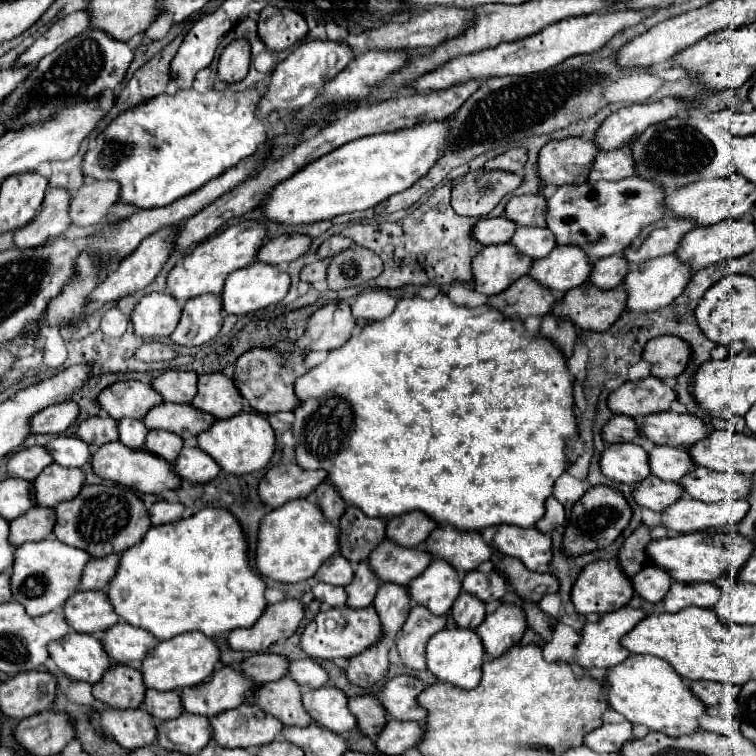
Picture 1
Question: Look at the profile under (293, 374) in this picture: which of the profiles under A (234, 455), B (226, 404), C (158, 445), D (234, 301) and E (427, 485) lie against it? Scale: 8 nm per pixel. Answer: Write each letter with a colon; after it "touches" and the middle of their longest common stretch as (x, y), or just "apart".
A: touches (260, 413)
B: touches (238, 388)
C: apart
D: apart
E: touches (295, 390)

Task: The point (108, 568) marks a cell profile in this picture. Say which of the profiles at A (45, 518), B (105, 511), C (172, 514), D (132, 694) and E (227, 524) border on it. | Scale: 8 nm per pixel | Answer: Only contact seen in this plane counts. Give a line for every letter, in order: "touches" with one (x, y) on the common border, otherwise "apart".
A: apart
B: touches (106, 555)
C: apart
D: apart
E: touches (116, 572)

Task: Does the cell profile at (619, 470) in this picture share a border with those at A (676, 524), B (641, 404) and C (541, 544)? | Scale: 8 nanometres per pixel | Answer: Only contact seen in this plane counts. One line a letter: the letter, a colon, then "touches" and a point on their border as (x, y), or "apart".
A: apart
B: apart
C: apart

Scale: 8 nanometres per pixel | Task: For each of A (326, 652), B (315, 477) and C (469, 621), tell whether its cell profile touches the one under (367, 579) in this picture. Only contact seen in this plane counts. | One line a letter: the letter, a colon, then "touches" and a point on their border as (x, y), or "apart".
A: touches (358, 607)
B: apart
C: apart

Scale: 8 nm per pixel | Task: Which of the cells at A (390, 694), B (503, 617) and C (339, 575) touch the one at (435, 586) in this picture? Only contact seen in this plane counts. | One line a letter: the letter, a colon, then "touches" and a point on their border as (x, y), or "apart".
A: apart
B: apart
C: apart

